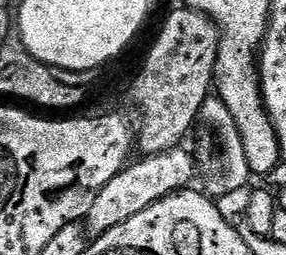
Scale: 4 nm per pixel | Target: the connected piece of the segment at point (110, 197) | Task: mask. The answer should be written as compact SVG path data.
M184 147L172 148L158 156L145 156L141 161L130 163L103 190L99 190L99 198L95 198L95 206L91 206L87 217L87 228L94 237L102 236L107 230L127 222L127 218L135 218L139 210L147 210L155 202L167 198L173 192L190 187L193 180L193 156L185 152Z

